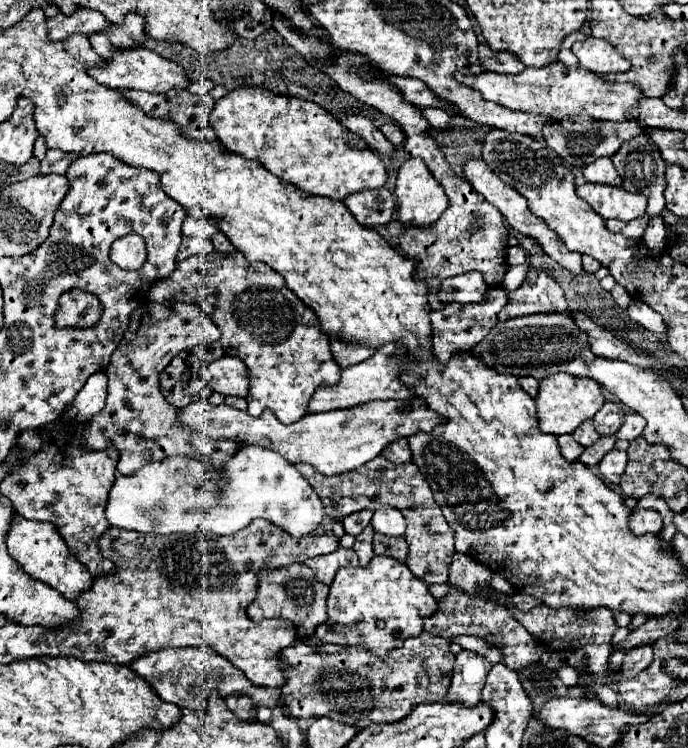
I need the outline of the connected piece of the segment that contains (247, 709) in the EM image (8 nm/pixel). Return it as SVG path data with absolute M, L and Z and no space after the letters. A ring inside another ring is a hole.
M236 694L236 696L228 696L228 700L226 700L226 704L228 704L228 708L238 716L238 718L244 718L244 720L250 720L255 722L256 720L252 720L254 718L254 714L252 714L252 700L248 698L248 696L242 696L242 694Z

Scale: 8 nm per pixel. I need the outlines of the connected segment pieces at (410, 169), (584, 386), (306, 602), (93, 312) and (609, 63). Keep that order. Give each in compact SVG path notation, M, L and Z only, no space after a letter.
M422 158L406 160L400 166L394 194L396 194L396 220L402 226L418 226L418 228L420 226L430 226L448 208L448 198L446 198L442 186L432 178L432 174L426 168L426 164L424 164Z
M554 374L552 378L540 380L536 402L536 414L540 422L540 430L548 434L572 434L580 422L590 420L600 406L604 404L604 396L600 392L600 386L592 382L592 378L572 378L570 374Z
M292 564L286 568L274 568L264 570L260 574L260 586L254 602L248 606L248 616L252 622L262 620L292 620L296 622L296 634L298 638L306 638L314 634L314 628L322 622L326 622L326 598L328 598L328 586L318 582L314 574L304 564Z
M72 290L60 296L56 310L56 326L94 326L100 318L100 300L92 294Z
M592 36L586 42L574 42L572 52L580 64L592 72L626 72L630 68L626 58L622 58L610 42Z

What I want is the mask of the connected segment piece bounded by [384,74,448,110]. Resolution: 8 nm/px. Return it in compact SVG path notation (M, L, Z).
M384 74L384 78L388 78L388 82L392 82L400 90L400 94L404 94L404 98L408 98L408 102L412 102L414 106L420 106L420 108L438 106L448 110L448 104L442 104L442 100L438 100L424 82L416 78L404 78L404 76L392 76L392 74Z

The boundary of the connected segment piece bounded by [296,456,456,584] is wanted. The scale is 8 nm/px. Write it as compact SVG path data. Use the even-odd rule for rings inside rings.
M380 456L368 462L368 466L360 466L360 470L352 470L352 474L340 474L340 476L336 474L328 478L312 470L312 466L308 464L298 464L296 468L314 486L314 490L318 492L320 500L326 506L326 514L332 518L344 518L364 508L376 510L378 504L388 504L388 506L402 510L404 518L412 524L412 532L406 532L406 540L410 544L406 566L426 584L446 584L448 582L450 562L452 562L452 556L456 554L454 532L444 520L442 510L434 502L434 496L430 492L426 478L420 474L414 462L392 464L384 456Z

